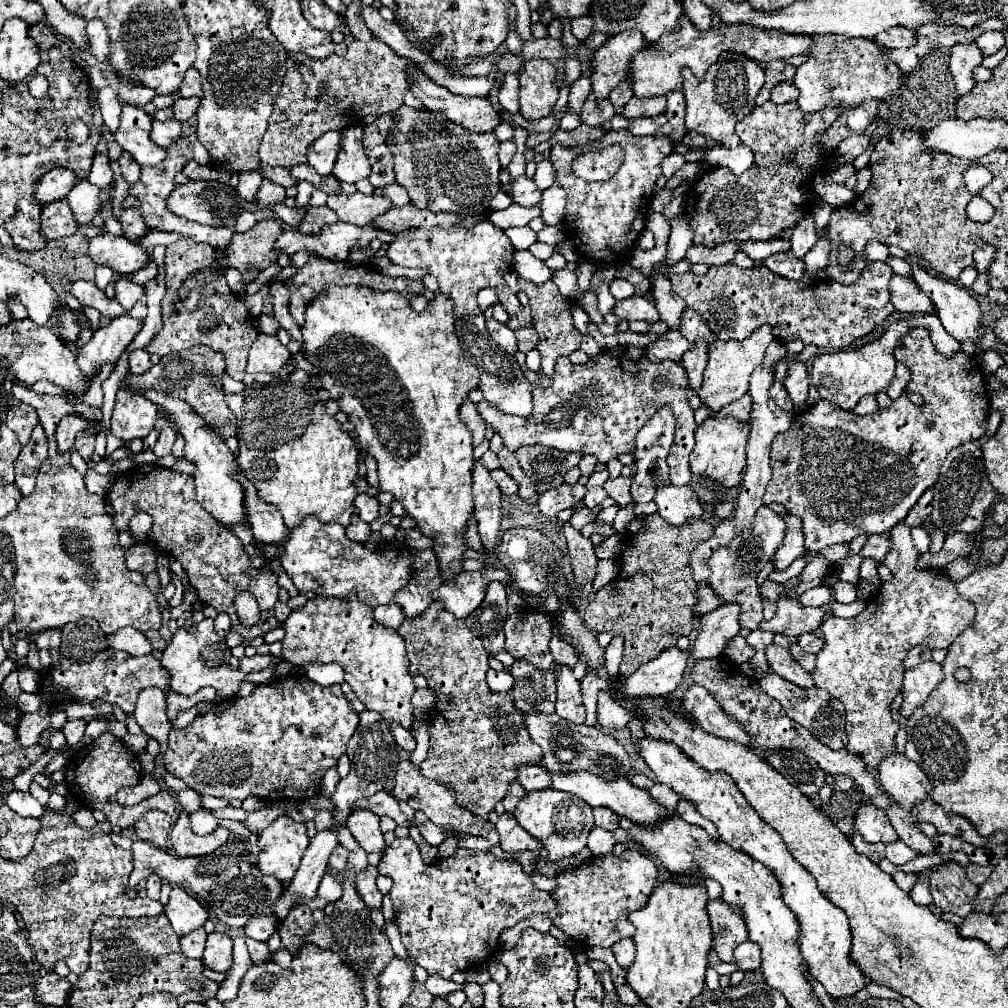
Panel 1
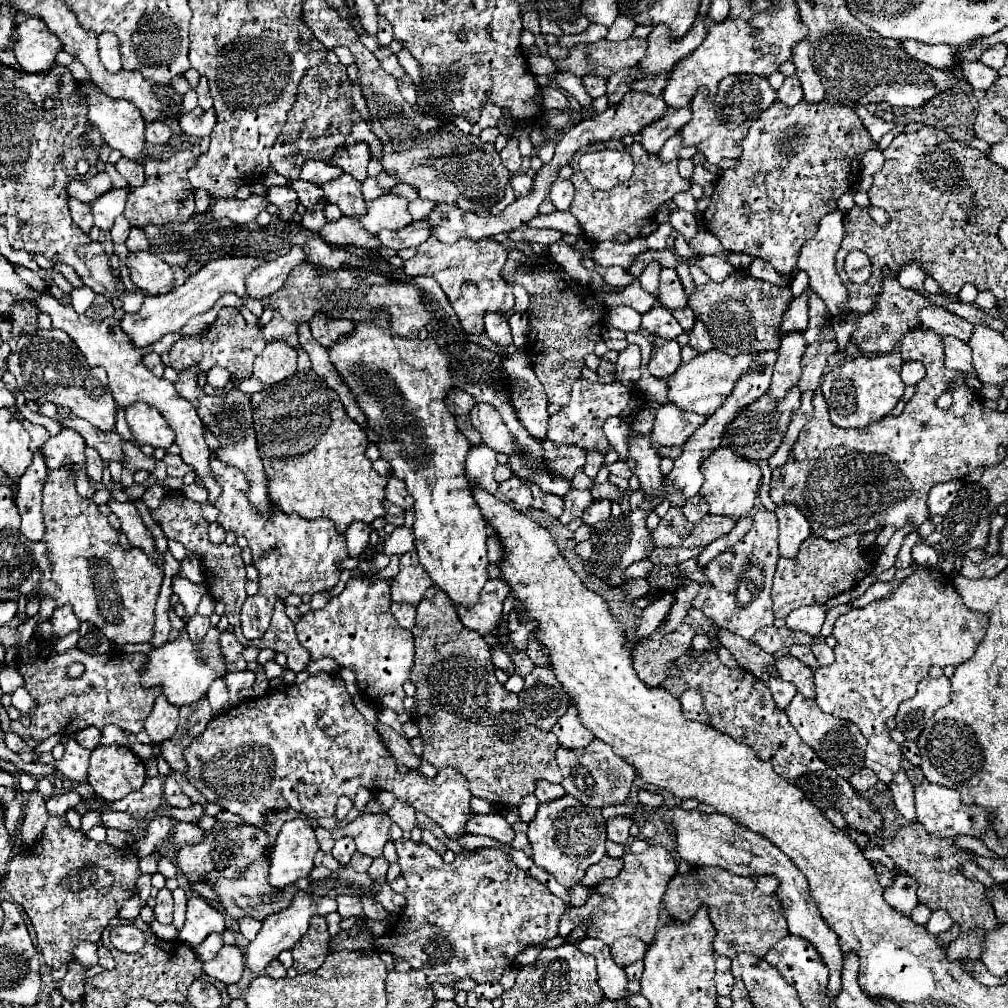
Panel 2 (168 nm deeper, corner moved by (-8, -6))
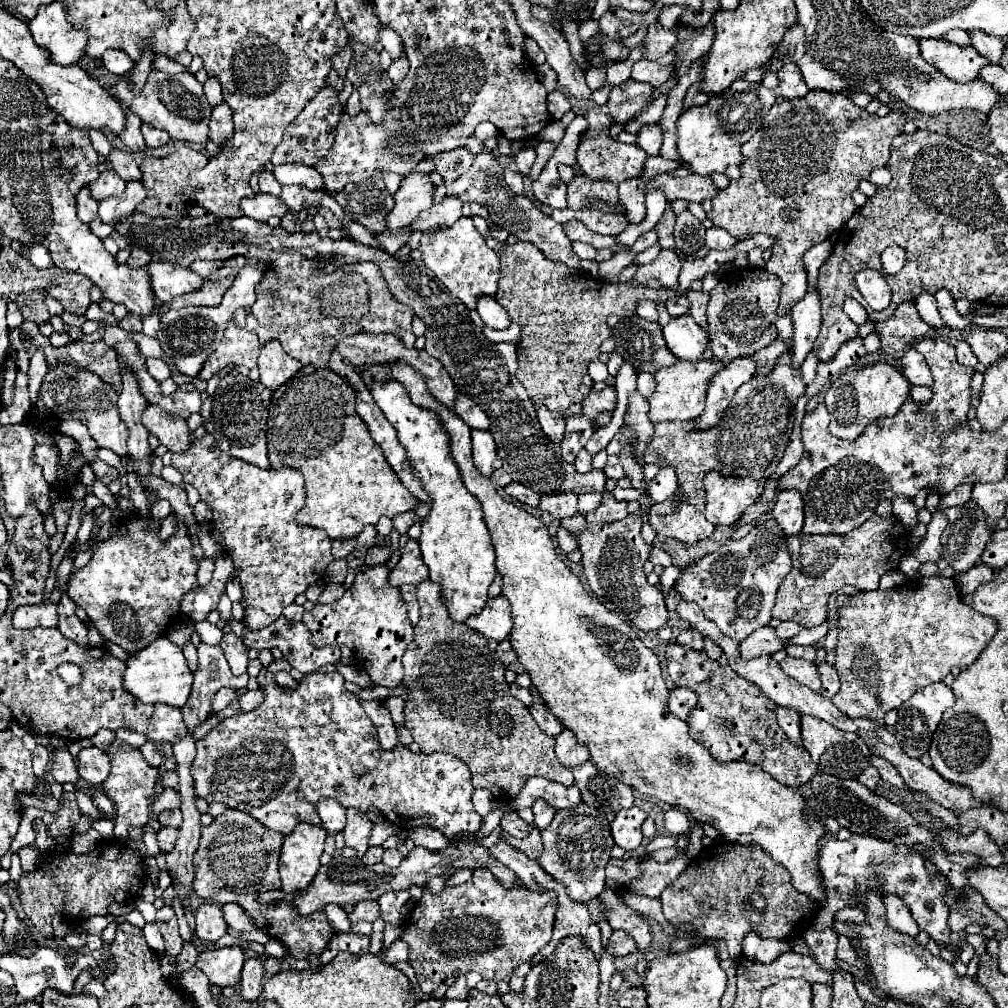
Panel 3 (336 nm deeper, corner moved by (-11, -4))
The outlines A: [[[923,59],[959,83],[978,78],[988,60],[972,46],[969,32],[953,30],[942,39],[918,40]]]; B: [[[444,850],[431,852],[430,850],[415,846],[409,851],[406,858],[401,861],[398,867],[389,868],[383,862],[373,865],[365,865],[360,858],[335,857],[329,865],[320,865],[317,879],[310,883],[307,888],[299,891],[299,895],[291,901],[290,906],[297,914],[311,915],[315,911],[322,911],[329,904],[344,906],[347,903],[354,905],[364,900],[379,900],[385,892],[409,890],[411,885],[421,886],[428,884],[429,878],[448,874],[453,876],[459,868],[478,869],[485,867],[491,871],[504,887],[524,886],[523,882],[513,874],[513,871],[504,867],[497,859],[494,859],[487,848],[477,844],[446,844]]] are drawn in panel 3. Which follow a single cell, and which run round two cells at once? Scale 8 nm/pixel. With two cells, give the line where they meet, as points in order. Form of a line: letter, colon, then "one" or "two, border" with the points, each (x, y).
A: two, border (945, 39), (960, 45), (971, 44)
B: one

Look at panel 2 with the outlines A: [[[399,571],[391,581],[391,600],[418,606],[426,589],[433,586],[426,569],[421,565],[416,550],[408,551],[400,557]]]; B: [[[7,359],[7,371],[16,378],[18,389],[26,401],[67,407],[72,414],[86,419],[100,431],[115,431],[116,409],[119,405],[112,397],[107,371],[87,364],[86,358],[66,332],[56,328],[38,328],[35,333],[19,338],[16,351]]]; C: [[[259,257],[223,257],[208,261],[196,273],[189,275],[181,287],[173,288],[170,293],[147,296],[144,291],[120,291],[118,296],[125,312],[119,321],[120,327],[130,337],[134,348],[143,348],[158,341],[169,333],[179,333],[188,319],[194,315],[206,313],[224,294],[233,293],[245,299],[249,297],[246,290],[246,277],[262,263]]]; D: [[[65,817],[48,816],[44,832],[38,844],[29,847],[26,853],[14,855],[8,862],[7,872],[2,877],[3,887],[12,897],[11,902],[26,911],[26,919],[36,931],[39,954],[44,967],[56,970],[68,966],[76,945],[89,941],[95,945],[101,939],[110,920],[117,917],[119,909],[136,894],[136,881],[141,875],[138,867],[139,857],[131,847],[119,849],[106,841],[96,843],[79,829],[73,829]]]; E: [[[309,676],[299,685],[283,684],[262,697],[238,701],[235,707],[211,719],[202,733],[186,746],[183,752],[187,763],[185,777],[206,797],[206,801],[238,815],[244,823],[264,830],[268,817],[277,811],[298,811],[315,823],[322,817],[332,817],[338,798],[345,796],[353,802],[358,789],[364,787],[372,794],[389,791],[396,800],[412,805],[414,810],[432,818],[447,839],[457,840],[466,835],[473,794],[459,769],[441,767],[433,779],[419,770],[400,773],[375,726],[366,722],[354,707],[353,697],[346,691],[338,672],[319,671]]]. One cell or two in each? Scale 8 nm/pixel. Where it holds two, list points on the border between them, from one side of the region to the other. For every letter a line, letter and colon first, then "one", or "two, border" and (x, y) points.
A: one
B: one
C: two, border (146, 295), (143, 298), (141, 307), (136, 312), (125, 313)
D: one
E: one

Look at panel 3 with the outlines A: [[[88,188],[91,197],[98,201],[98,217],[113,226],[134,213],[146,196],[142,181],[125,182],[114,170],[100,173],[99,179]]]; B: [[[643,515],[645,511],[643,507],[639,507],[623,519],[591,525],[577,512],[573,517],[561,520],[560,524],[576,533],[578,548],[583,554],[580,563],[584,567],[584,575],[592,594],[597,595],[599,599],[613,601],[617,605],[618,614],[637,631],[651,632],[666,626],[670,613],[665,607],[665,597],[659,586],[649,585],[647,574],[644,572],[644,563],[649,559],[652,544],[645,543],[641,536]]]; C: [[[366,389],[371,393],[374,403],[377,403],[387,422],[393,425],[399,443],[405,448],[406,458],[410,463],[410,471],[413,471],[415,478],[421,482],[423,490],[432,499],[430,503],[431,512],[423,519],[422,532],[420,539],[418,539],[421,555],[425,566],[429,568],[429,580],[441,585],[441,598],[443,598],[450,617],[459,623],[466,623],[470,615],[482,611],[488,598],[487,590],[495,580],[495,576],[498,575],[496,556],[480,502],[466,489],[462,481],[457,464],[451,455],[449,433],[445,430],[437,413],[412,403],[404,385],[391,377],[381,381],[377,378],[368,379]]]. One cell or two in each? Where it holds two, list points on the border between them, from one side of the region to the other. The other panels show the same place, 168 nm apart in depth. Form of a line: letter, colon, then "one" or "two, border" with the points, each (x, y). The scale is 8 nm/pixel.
A: two, border (126, 182), (122, 193), (116, 196), (105, 197), (98, 201)
B: one
C: one

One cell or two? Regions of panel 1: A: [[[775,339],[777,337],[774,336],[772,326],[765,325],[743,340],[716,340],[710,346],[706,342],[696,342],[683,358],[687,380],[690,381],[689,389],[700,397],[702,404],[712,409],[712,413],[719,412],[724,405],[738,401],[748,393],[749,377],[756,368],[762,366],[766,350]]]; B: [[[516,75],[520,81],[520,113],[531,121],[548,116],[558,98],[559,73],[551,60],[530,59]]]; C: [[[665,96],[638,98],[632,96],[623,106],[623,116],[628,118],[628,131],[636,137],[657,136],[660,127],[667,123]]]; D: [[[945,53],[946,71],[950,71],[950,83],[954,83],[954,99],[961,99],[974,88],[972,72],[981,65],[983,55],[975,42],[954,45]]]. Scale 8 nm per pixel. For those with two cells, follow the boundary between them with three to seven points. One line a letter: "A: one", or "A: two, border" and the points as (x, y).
A: two, border (709, 346), (707, 348), (706, 364), (702, 372), (702, 382), (697, 395)
B: one
C: two, border (664, 114), (655, 114), (651, 117), (628, 118)
D: one

